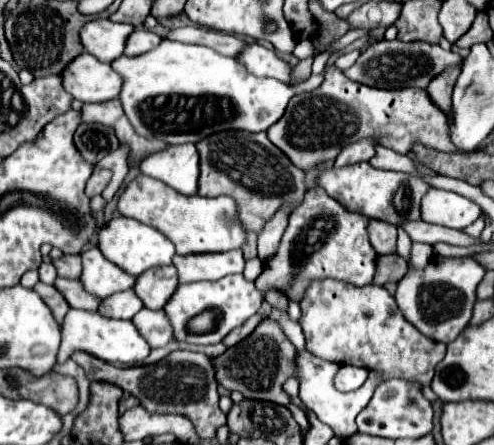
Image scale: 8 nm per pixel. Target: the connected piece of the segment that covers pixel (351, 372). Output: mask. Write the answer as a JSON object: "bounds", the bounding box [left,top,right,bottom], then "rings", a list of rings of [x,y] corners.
{"bounds":[335,365,367,391],"rings":[[[345,365],[339,369],[339,373],[335,377],[335,385],[341,391],[355,391],[365,383],[365,379],[367,379],[367,369]]]}

